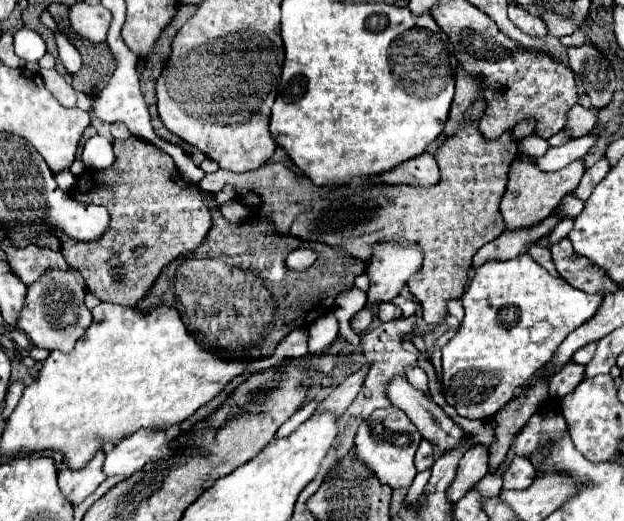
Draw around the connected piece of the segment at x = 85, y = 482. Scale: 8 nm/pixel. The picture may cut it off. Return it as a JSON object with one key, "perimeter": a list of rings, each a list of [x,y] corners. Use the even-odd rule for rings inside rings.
{"perimeter":[[[97,452],[95,458],[81,470],[73,472],[63,464],[63,470],[59,472],[59,488],[63,492],[63,496],[73,504],[81,504],[89,494],[93,494],[97,490],[97,486],[105,480],[101,466],[103,466],[105,454]]]}

